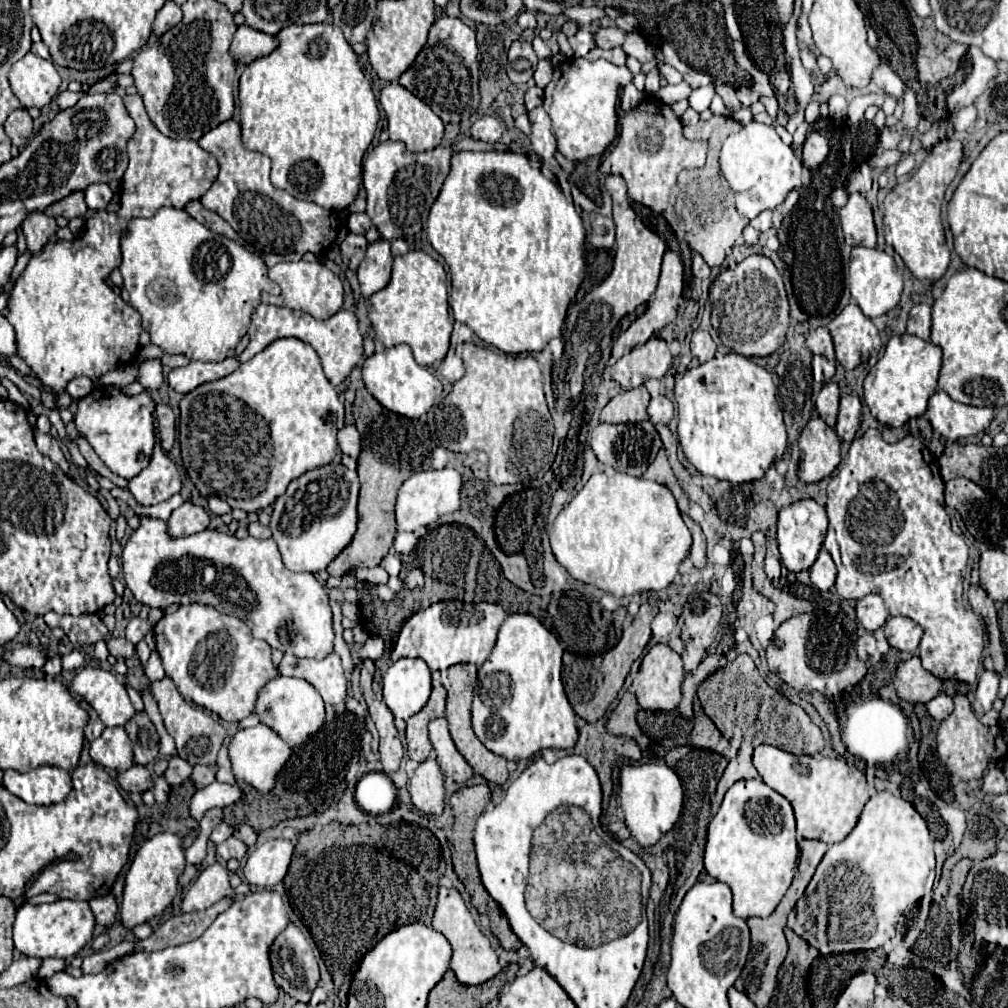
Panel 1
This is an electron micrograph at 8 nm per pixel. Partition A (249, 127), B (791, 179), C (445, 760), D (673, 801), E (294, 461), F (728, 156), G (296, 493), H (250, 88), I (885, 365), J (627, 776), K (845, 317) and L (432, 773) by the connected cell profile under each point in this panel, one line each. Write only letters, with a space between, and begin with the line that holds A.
A H
B F
C
D J
E
G
I
K
L

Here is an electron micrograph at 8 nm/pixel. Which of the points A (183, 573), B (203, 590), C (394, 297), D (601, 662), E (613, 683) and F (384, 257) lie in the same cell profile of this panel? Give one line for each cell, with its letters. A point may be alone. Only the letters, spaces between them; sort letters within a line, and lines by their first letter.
A B
C
D E
F

